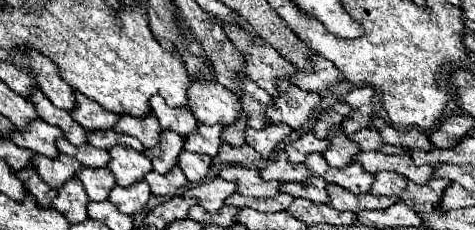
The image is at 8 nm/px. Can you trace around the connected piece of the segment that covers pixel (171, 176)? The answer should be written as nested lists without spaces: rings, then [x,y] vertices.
[[[177,165],[167,175],[159,175],[157,171],[149,171],[145,175],[145,181],[149,183],[153,195],[157,195],[157,197],[171,197],[171,195],[179,193],[187,183],[183,171]]]

